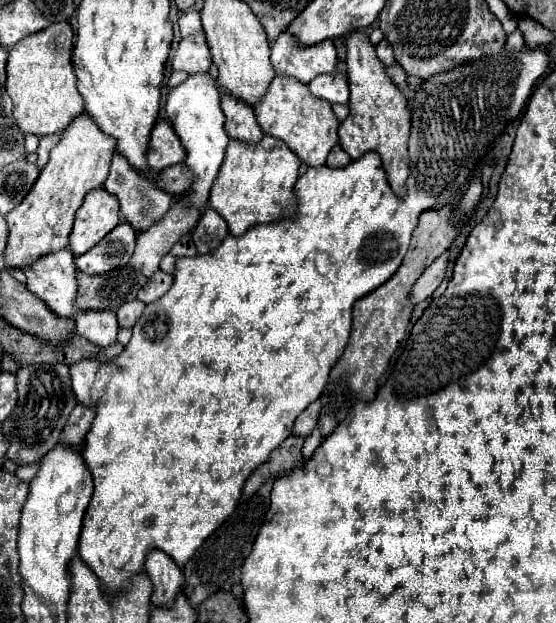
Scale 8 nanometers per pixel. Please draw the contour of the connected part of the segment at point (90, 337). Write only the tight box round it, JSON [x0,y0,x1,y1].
[74,312,118,348]

